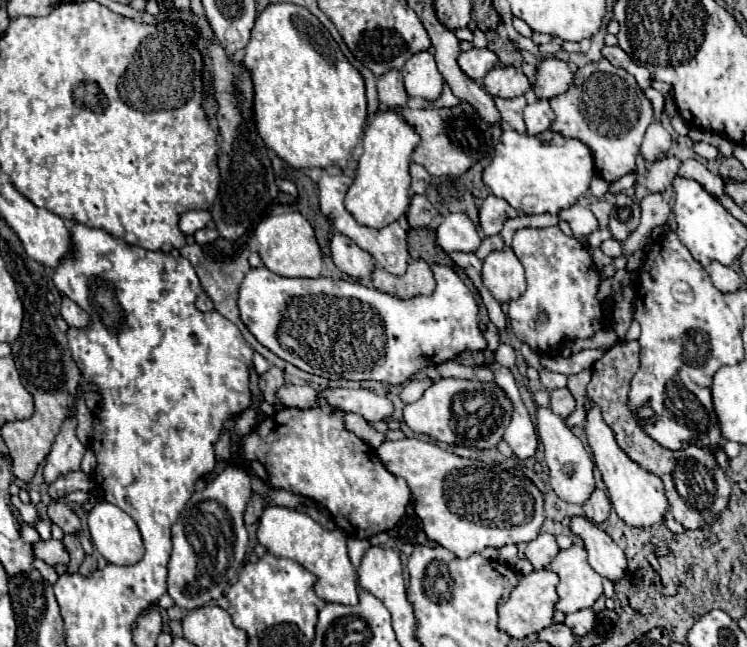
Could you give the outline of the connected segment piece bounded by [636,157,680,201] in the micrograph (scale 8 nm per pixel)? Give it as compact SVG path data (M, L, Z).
M660 157L648 167L648 175L636 185L636 199L644 199L644 195L652 193L664 193L670 185L672 179L676 177L680 161L674 157Z

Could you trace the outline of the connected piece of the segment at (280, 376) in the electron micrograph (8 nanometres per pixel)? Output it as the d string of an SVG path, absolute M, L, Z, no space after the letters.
M270 367L266 373L262 373L260 375L260 389L262 389L262 393L264 393L264 401L268 401L268 403L272 403L274 405L274 409L280 409L278 405L276 405L276 399L274 399L274 389L278 389L278 387L282 387L284 385L284 373L278 369L278 367Z

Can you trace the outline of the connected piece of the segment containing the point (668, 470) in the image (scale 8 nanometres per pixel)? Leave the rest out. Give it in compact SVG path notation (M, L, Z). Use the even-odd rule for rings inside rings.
M618 341L610 349L606 349L606 353L592 365L592 381L588 383L588 397L600 405L604 421L610 425L618 445L630 455L630 459L634 459L638 465L652 471L664 481L668 513L686 529L712 525L728 505L730 485L726 481L726 475L724 471L718 471L718 463L708 449L688 445L678 451L668 451L666 447L660 447L644 431L644 423L652 417L652 409L644 405L638 411L632 411L628 403L628 387L632 375L640 367L638 353L640 353L638 341Z

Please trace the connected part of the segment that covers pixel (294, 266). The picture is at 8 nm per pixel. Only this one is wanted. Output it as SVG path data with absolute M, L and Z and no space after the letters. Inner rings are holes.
M288 211L264 219L256 227L256 241L258 241L258 255L272 273L282 277L320 277L322 253L316 243L312 225L298 211Z

